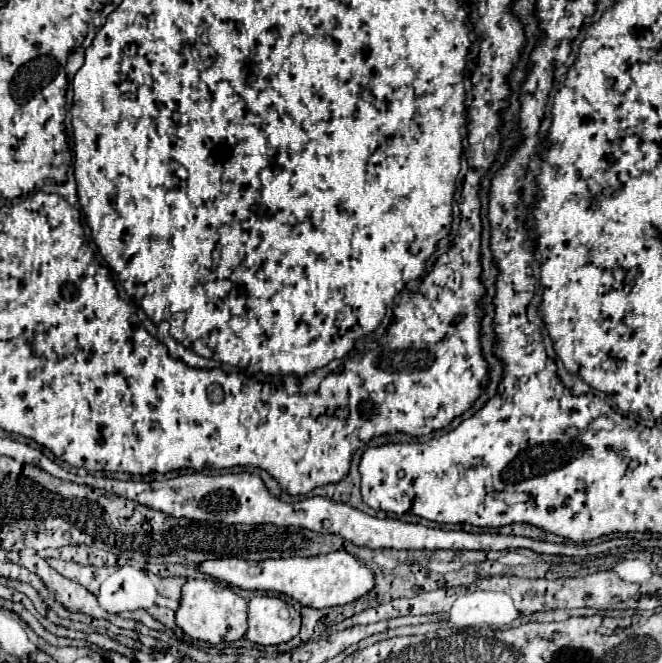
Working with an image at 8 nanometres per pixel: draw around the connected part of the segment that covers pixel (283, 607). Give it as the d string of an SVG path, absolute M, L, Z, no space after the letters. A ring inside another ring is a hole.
M254 596L248 604L246 638L254 644L284 644L300 632L300 614L274 596Z

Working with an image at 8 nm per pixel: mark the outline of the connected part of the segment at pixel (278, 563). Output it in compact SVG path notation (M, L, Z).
M330 552L314 558L280 558L280 560L264 560L264 562L246 562L238 558L222 558L222 560L204 560L196 564L196 570L224 580L230 586L242 590L268 590L280 592L302 606L310 608L328 608L328 606L342 606L354 602L356 598L368 594L374 586L374 574L368 566L348 552Z

